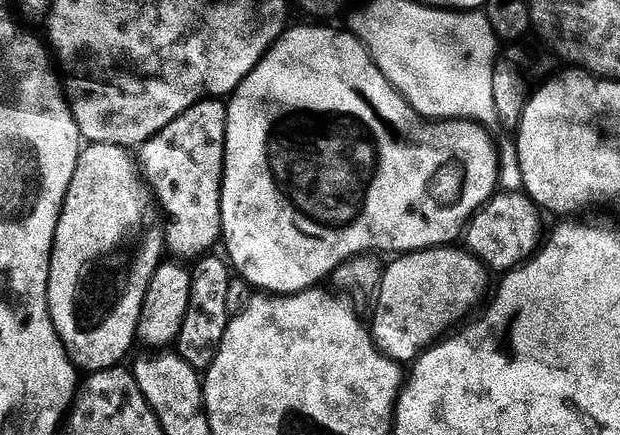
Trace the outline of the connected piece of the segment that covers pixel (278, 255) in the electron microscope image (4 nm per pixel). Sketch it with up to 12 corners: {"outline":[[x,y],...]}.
{"outline":[[353,32],[229,98],[221,244],[266,295],[445,246],[489,132]]}

